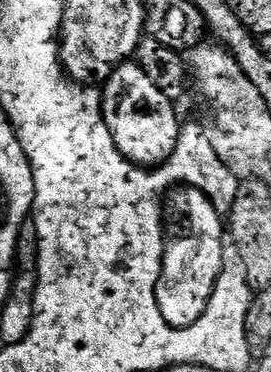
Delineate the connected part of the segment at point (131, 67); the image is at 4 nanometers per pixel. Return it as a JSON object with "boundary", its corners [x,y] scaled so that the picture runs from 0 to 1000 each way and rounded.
{"boundary":[[[494,164],[432,180],[413,207],[391,215],[376,245],[376,312],[443,411],[461,427],[542,454],[605,438],[649,401],[664,317],[642,288],[635,269],[561,228],[561,207],[546,207],[546,196]]]}

